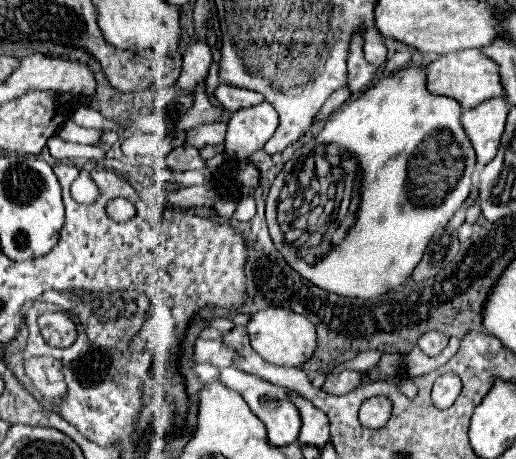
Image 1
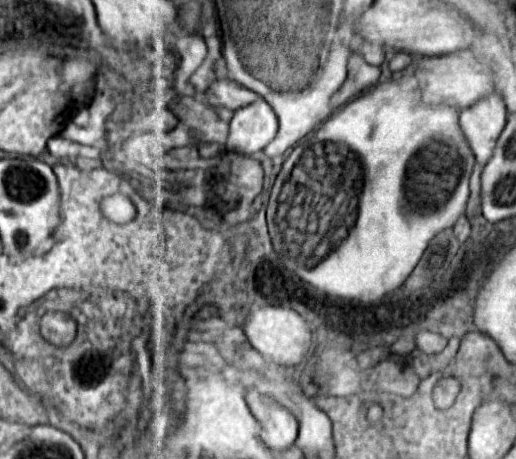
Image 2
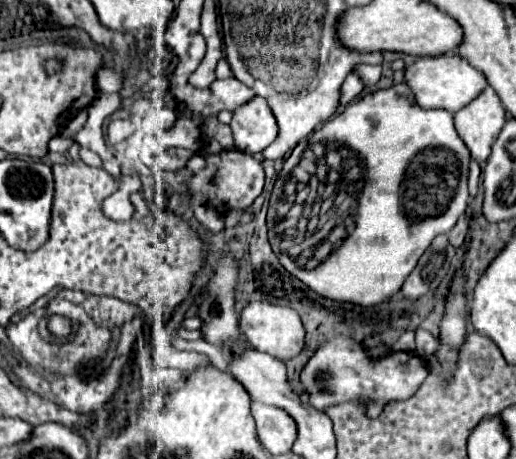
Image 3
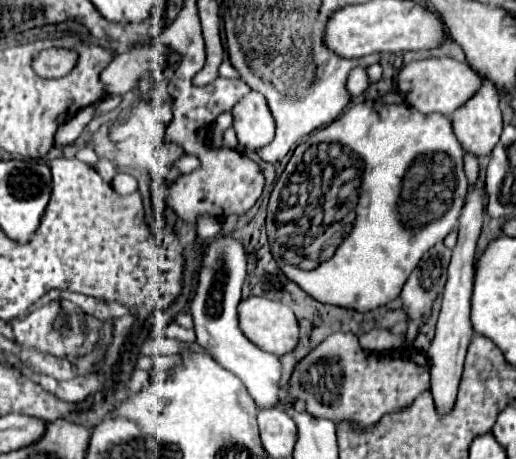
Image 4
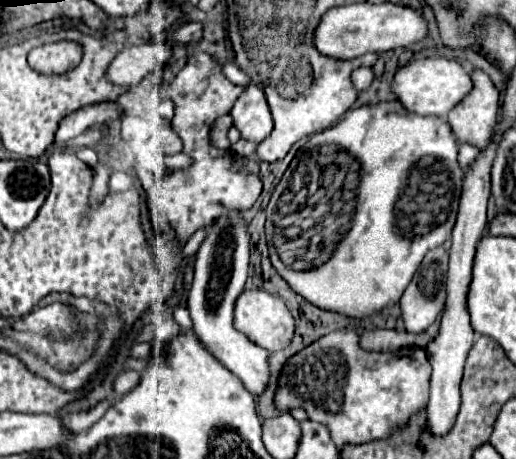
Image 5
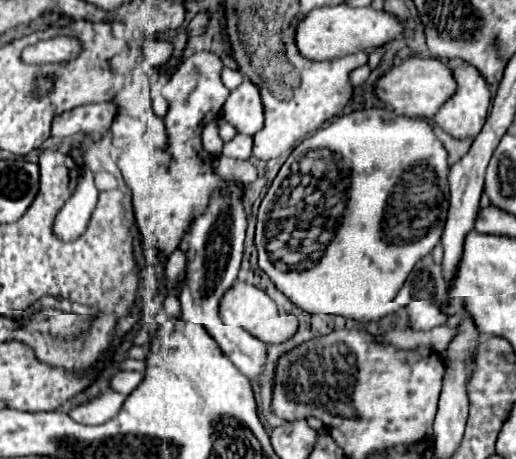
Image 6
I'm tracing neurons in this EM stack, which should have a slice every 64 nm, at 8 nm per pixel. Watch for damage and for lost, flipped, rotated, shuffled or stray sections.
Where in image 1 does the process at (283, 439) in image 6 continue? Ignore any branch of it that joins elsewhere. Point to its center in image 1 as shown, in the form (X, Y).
(283, 424)

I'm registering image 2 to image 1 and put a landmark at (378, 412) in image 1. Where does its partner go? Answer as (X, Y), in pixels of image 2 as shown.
(378, 412)

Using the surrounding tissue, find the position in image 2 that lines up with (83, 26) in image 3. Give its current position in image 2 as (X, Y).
(83, 26)

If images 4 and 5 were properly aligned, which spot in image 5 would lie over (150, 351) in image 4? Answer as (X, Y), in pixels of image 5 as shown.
(150, 351)

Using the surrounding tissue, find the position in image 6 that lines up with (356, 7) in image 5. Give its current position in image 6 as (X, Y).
(348, 7)

